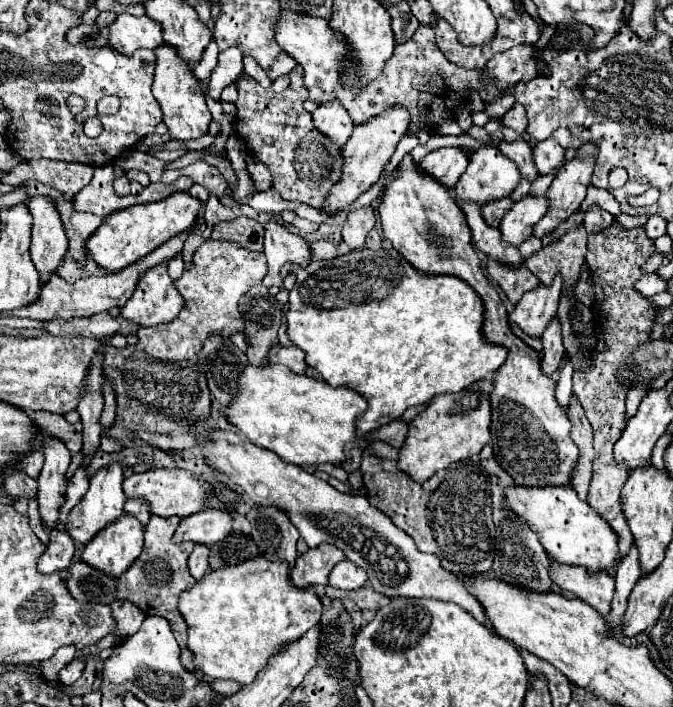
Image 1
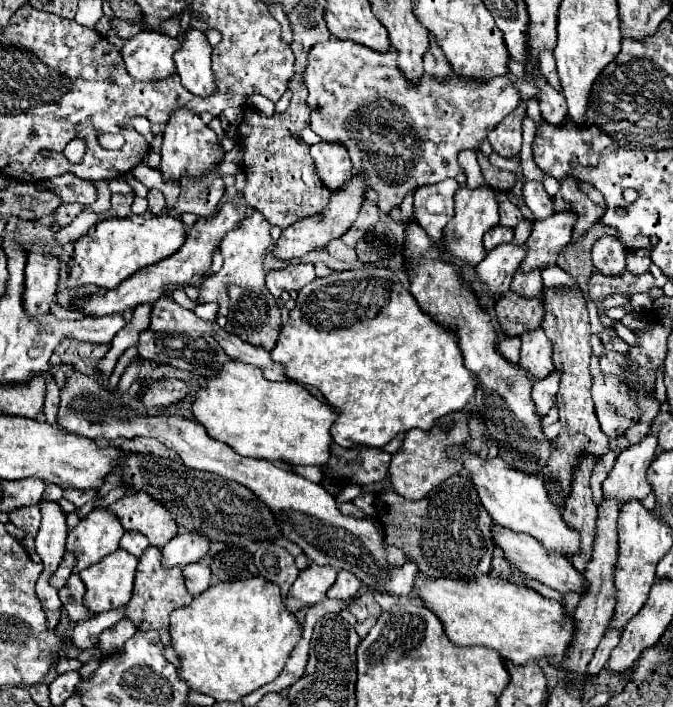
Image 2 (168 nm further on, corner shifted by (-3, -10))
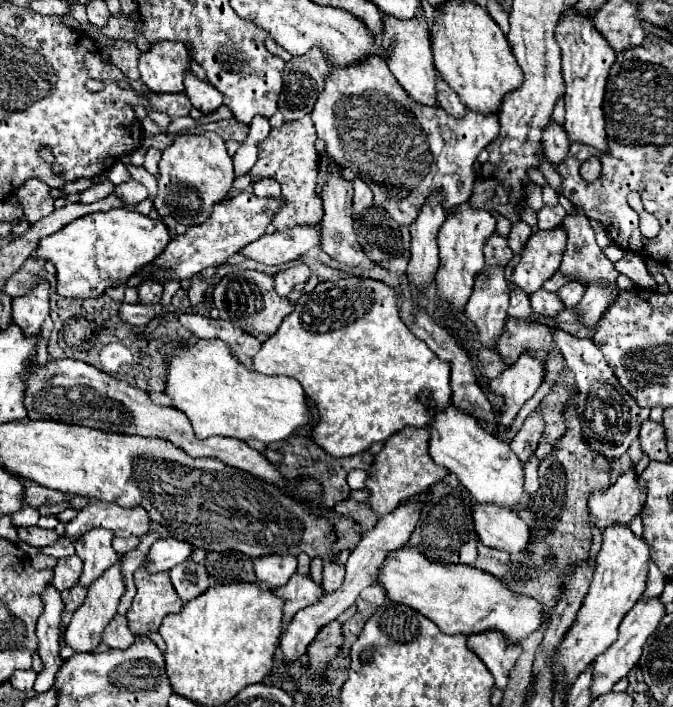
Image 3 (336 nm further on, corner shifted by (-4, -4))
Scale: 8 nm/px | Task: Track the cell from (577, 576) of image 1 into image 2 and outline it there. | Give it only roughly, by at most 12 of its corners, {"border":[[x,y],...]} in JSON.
{"border":[[491,528],[503,558],[525,576],[565,594],[585,578],[563,554],[529,534]]}

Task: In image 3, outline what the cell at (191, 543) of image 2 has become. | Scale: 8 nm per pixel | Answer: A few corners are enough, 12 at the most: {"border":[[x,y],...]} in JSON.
{"border":[[160,538],[146,556],[150,572],[172,570],[192,554],[192,544]]}

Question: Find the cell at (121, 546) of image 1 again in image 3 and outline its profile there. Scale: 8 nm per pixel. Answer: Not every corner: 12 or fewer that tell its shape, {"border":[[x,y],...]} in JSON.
{"border":[[120,562],[88,586],[64,640],[92,652],[126,592]]}

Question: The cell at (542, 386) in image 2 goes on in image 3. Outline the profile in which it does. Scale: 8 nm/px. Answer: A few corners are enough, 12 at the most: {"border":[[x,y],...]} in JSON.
{"border":[[542,410],[526,418],[510,442],[512,452],[522,460],[536,450],[544,432]]}

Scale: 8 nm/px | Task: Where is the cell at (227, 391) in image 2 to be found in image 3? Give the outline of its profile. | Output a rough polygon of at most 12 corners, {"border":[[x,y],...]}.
{"border":[[222,340],[174,352],[166,394],[198,438],[288,440],[312,422],[298,380]]}

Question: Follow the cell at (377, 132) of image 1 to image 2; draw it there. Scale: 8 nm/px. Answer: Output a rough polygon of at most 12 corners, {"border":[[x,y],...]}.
{"border":[[361,176],[333,192],[321,214],[281,232],[271,254],[301,258],[341,238],[355,222]]}

